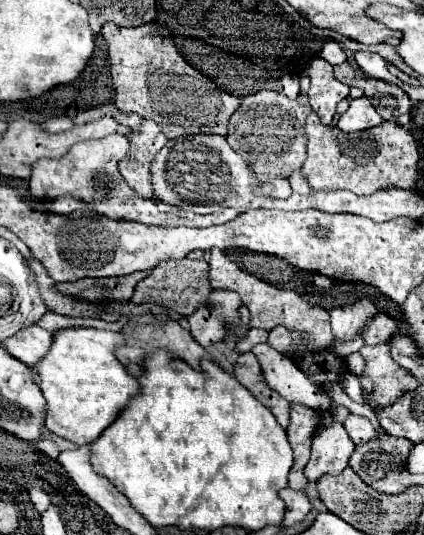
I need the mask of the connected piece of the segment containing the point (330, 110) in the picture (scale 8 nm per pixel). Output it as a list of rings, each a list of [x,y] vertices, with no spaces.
[[[322,58],[312,60],[312,64],[308,66],[308,76],[312,80],[308,90],[310,106],[318,114],[322,124],[332,124],[336,106],[340,100],[348,98],[350,88],[334,78],[332,66]]]

